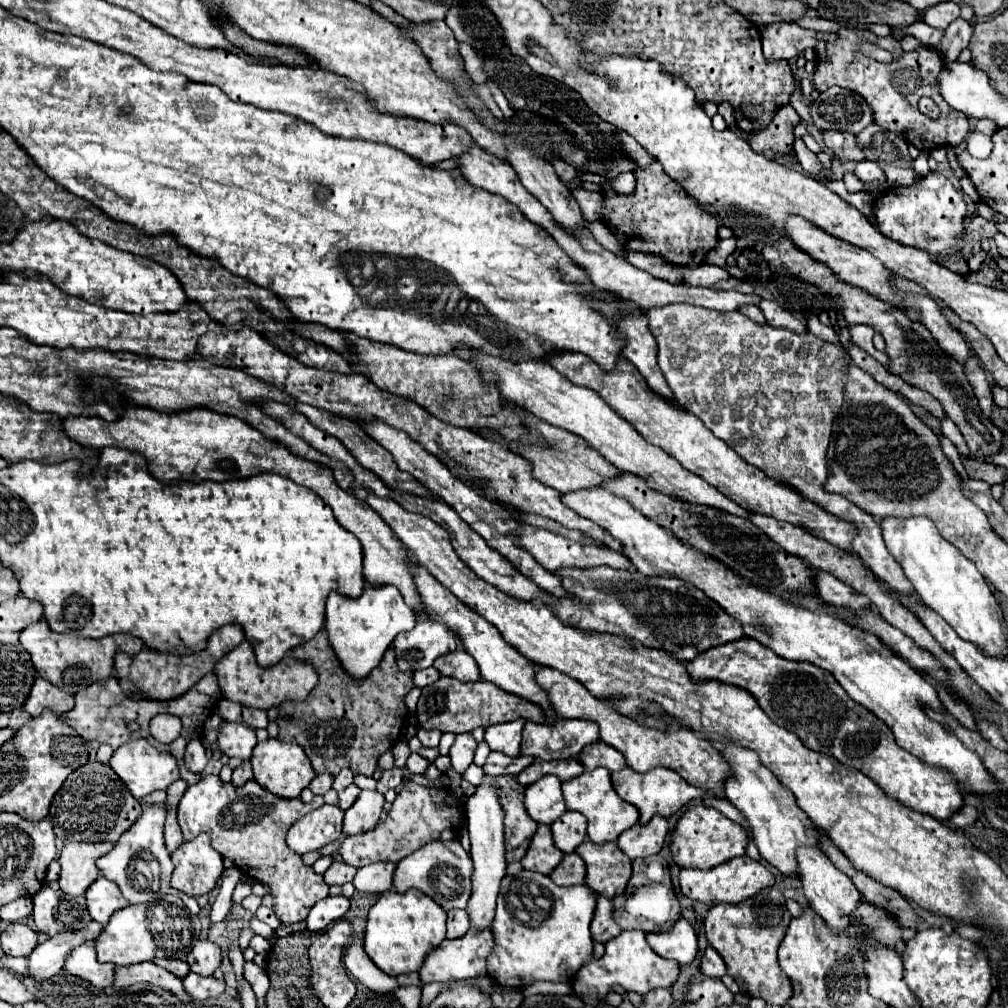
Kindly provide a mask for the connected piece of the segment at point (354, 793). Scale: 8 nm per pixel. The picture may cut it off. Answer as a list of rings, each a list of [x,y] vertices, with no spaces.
[[[350,784],[348,788],[344,788],[344,790],[338,794],[338,796],[340,796],[340,808],[342,808],[342,810],[348,810],[348,808],[356,802],[358,794],[360,794],[360,788],[358,788],[356,784]]]

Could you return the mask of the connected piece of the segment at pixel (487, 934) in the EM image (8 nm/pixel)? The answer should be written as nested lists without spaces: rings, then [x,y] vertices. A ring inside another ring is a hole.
[[[470,930],[464,938],[460,940],[444,940],[436,950],[428,954],[428,960],[424,960],[420,968],[420,980],[422,984],[430,982],[452,982],[452,980],[462,980],[462,978],[478,978],[478,976],[488,976],[486,972],[486,958],[492,952],[494,936],[490,930]]]

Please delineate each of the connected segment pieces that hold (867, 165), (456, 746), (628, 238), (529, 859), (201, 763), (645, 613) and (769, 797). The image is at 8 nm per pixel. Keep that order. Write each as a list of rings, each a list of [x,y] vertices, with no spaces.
[[[858,162],[856,172],[854,172],[862,182],[872,184],[872,186],[884,186],[886,184],[886,176],[880,170],[880,166],[876,162]]]
[[[458,734],[452,748],[450,748],[450,760],[452,760],[452,768],[460,774],[464,774],[464,770],[472,764],[474,760],[474,752],[476,752],[478,742],[472,738],[472,734]]]
[[[660,162],[636,168],[634,176],[636,188],[628,196],[618,194],[610,182],[602,182],[602,222],[618,238],[624,250],[656,254],[676,266],[694,268],[704,264],[706,254],[718,244],[718,222],[714,214],[698,206],[674,180],[670,180]]]
[[[540,824],[538,832],[532,838],[532,844],[526,852],[526,856],[522,858],[522,866],[526,870],[532,872],[540,872],[540,874],[550,874],[562,860],[562,852],[554,846],[552,834],[550,834],[550,826]]]
[[[192,740],[188,746],[186,746],[186,756],[184,756],[184,764],[190,772],[202,772],[204,766],[206,766],[208,758],[206,758],[206,750],[204,746],[200,744],[200,740]]]
[[[596,566],[596,568],[586,568],[586,570],[584,568],[558,568],[554,574],[560,576],[564,590],[574,596],[572,598],[574,604],[588,608],[596,618],[606,622],[606,626],[602,626],[604,632],[630,636],[630,638],[642,642],[646,648],[656,648],[656,650],[668,652],[672,658],[680,660],[680,662],[688,662],[712,646],[726,644],[726,642],[732,642],[732,640],[738,640],[744,636],[740,624],[732,616],[728,616],[704,592],[700,592],[698,588],[688,586],[688,584],[678,586],[676,590],[664,590],[664,588],[646,584],[646,576],[640,572],[616,570],[610,566]]]
[[[714,742],[724,754],[724,760],[732,766],[732,778],[724,784],[728,800],[746,816],[752,826],[754,842],[762,854],[762,858],[778,868],[784,876],[798,876],[796,864],[796,850],[802,846],[820,848],[820,834],[822,830],[806,816],[806,812],[796,804],[796,798],[784,790],[784,786],[764,768],[754,752],[740,750],[736,744],[718,744]]]

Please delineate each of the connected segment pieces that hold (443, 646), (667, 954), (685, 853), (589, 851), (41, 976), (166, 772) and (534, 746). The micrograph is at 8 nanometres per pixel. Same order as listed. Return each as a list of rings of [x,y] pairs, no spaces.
[[[420,620],[408,632],[400,632],[392,644],[396,662],[402,672],[416,672],[432,666],[438,656],[454,652],[458,642],[454,634],[440,622]]]
[[[680,918],[668,932],[646,934],[646,940],[656,954],[662,958],[672,958],[680,966],[692,962],[698,952],[696,932],[684,918]]]
[[[692,806],[682,814],[682,818],[676,824],[676,830],[672,832],[672,842],[670,842],[670,854],[672,860],[680,868],[716,868],[718,864],[724,864],[736,856],[746,854],[746,844],[748,844],[748,834],[746,830],[728,820],[724,814],[720,814],[714,808],[706,806]]]
[[[584,840],[576,852],[586,862],[588,888],[606,898],[614,898],[624,892],[632,876],[632,860],[620,852],[616,842],[594,844],[592,840]]]
[[[90,922],[82,930],[56,934],[56,936],[48,938],[46,942],[38,944],[34,948],[34,952],[28,956],[30,976],[34,980],[48,980],[48,978],[56,976],[62,970],[66,958],[72,954],[72,950],[80,944],[96,940],[100,936],[100,932],[102,932],[102,926]]]
[[[132,740],[122,744],[110,758],[110,766],[122,778],[122,782],[128,786],[136,800],[144,798],[146,794],[152,794],[154,790],[166,790],[172,782],[180,778],[176,760],[166,752],[158,752],[156,748],[152,748],[146,740]]]
[[[556,720],[556,724],[526,722],[522,734],[522,756],[542,760],[576,758],[586,744],[598,740],[598,726],[590,720]]]

